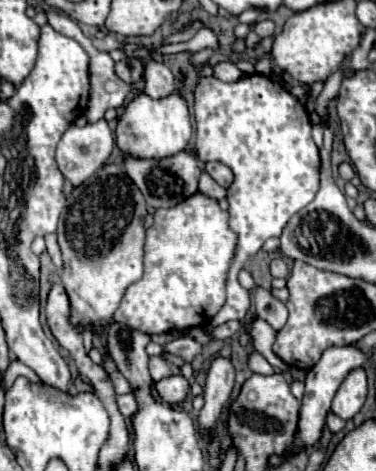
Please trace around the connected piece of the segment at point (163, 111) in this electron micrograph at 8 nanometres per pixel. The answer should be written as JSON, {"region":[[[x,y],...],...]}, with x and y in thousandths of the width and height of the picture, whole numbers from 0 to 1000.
{"region":[[[473,155],[468,189],[431,210],[399,210],[394,202],[372,197],[340,219],[324,253],[314,257],[314,274],[309,274],[314,312],[330,321],[330,329],[436,338],[436,333],[468,329],[473,321],[495,316],[500,295],[511,291],[511,261],[505,261],[500,219],[479,202],[484,172],[489,172],[489,159]]]}

